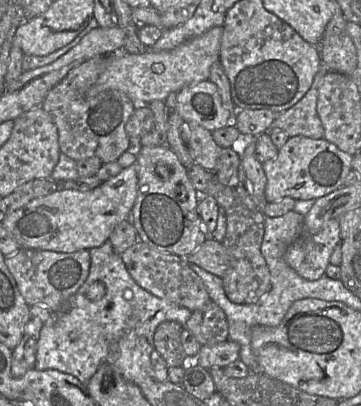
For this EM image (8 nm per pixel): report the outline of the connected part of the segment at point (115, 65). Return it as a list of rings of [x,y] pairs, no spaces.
[[[222,26],[213,27],[205,33],[190,38],[171,50],[148,50],[142,54],[115,52],[105,56],[101,73],[95,84],[86,91],[86,97],[94,97],[107,90],[126,94],[137,106],[147,106],[154,100],[165,101],[172,92],[208,80],[210,68],[219,60]]]

